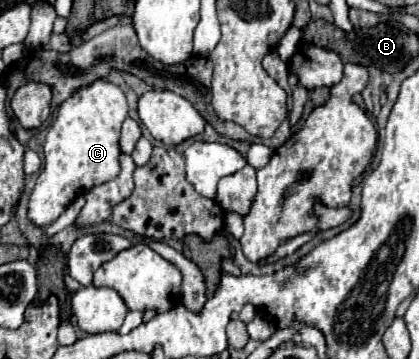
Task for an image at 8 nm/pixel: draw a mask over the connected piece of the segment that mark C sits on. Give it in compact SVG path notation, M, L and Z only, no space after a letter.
M97 80L97 84L81 88L81 92L75 92L69 100L65 100L65 104L59 106L57 118L45 140L45 168L37 176L27 208L31 224L47 228L77 196L119 174L119 132L125 118L125 94L119 86L107 80Z

